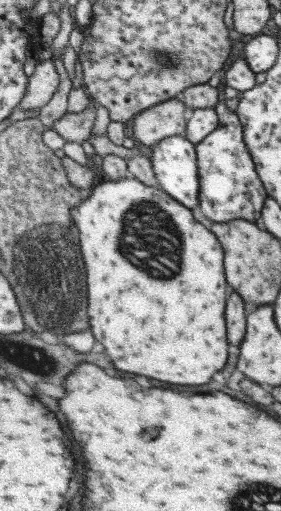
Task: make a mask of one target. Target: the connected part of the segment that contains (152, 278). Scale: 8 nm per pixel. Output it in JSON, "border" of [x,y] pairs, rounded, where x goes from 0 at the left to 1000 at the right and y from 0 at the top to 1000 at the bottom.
{"border":[[[473,344],[338,362],[310,380],[306,389],[249,413],[253,429],[281,452],[288,499],[295,499],[302,526],[310,526],[310,581],[317,581],[310,585],[310,616],[317,616],[317,636],[324,636],[317,648],[367,675],[367,683],[374,683],[381,699],[395,703],[395,710],[409,714],[409,722],[537,738],[537,742],[559,742],[580,750],[616,750],[616,753],[722,753],[722,750],[737,750],[751,742],[751,734],[772,730],[808,706],[808,663],[801,663],[801,628],[794,628],[801,542],[794,542],[794,526],[786,526],[786,483],[779,483],[772,468],[751,460],[751,452],[737,452],[722,440],[694,432],[665,407],[626,397],[566,366],[509,362]]]}

